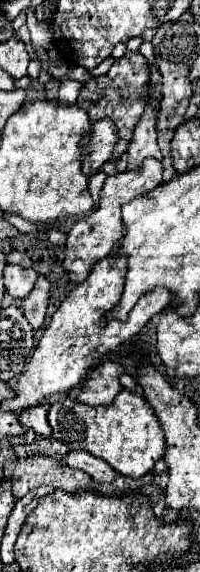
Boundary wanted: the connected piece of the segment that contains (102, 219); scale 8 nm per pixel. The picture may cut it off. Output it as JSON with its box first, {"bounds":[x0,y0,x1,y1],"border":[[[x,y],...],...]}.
{"bounds":[63,159,161,285],"border":[[[147,159],[147,163],[135,170],[125,171],[119,175],[109,175],[103,189],[101,189],[101,203],[99,207],[91,211],[89,215],[85,215],[83,219],[79,219],[65,241],[65,259],[63,259],[63,269],[69,273],[69,279],[79,285],[87,279],[87,275],[91,273],[91,269],[95,267],[97,261],[101,261],[103,257],[107,257],[113,247],[117,245],[119,237],[123,235],[123,223],[121,223],[121,205],[155,189],[161,183],[161,161],[157,159]]]}

